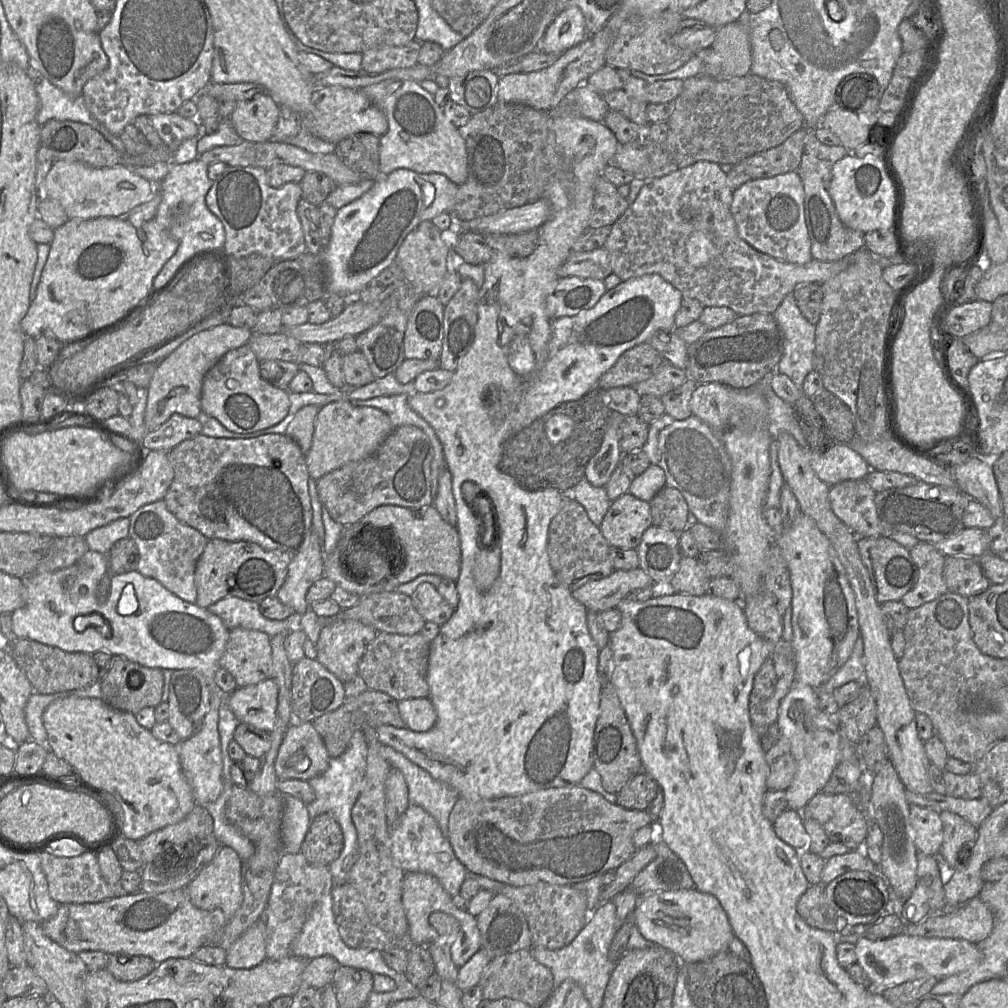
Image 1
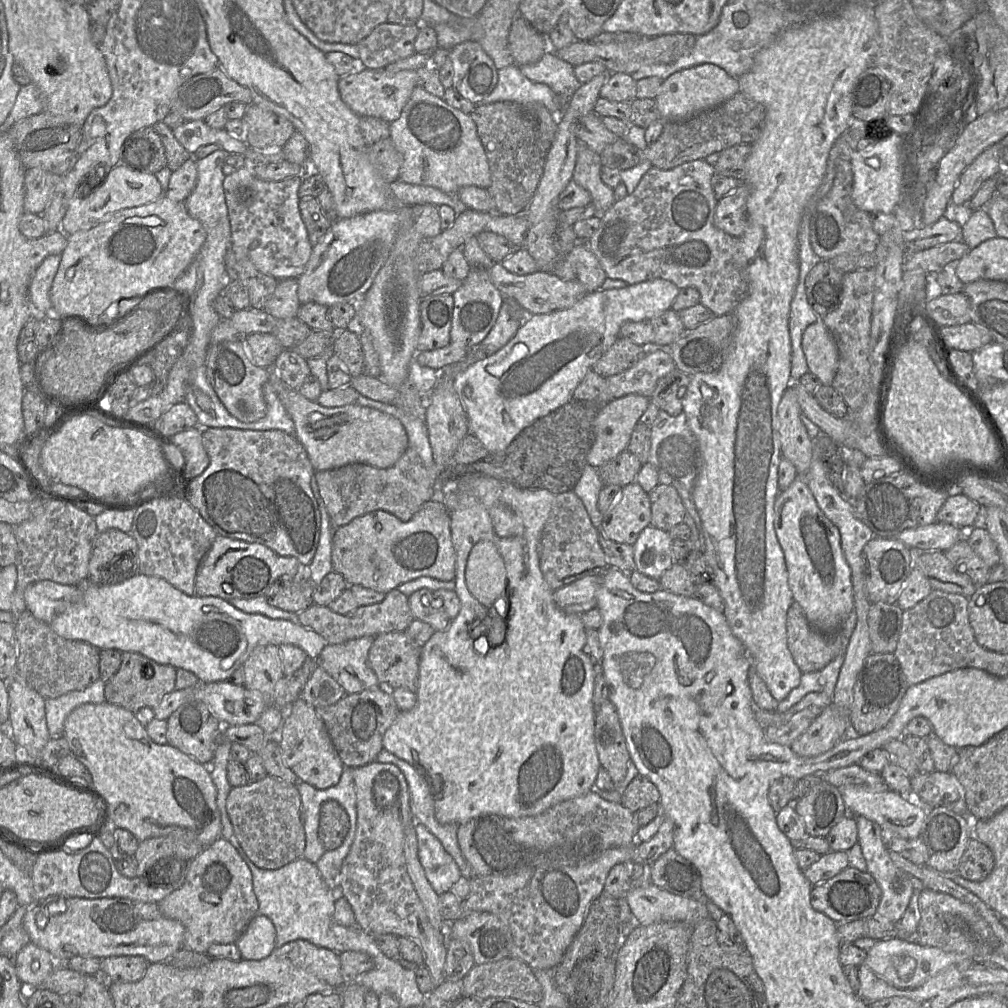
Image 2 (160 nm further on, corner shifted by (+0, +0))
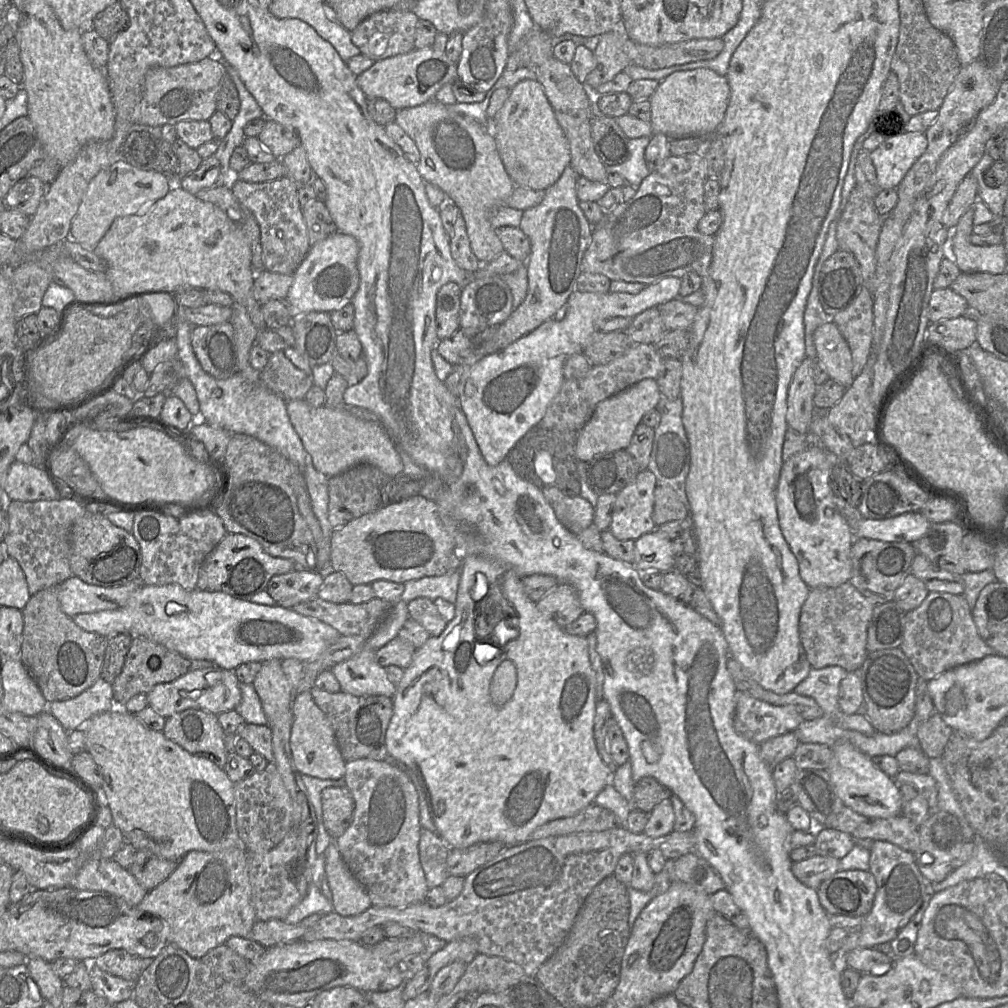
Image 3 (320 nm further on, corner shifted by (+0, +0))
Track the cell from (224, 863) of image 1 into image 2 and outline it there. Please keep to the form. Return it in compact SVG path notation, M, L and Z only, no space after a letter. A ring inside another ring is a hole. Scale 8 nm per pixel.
M222 837L204 848L189 863L168 867L178 867L178 872L167 879L174 882L182 877L183 869L187 867L182 886L157 903L163 916L177 920L184 926L183 947L206 953L212 944L235 943L258 914L251 871L237 850Z

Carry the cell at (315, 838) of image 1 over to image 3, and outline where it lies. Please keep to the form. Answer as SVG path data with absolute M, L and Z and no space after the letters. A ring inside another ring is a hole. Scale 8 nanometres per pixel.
M346 786L327 787L321 793L321 800L325 829L333 839L337 839L352 822L354 798Z

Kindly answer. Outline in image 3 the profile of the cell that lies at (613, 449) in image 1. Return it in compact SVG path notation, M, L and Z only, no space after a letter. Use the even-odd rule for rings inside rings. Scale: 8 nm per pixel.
M647 378L600 402L577 435L578 461L589 461L596 455L625 450L643 416L656 409L660 399L661 393L656 379Z

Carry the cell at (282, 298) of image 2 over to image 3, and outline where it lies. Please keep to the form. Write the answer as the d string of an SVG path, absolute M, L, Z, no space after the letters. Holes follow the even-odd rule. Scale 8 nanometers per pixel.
M262 269L256 273L254 279L254 295L261 305L272 299L287 299L292 284L292 275L273 273Z

